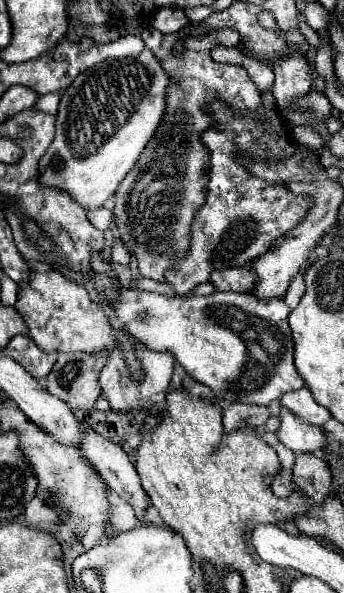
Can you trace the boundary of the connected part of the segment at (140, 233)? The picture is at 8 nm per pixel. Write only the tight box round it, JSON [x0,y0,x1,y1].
[113,29,263,283]

